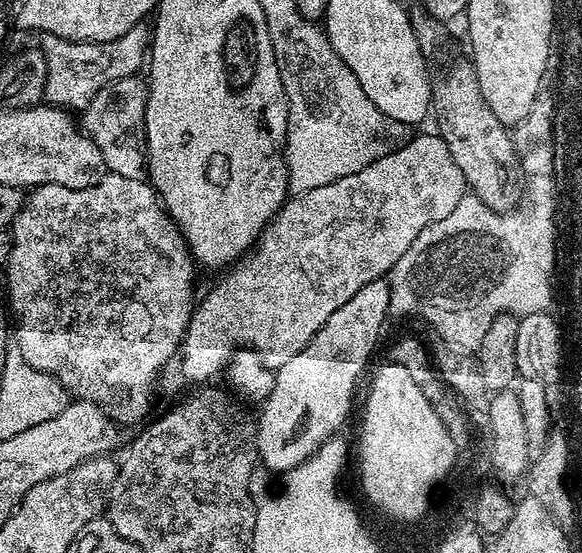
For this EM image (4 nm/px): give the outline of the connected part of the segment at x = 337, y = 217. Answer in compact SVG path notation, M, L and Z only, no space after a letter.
M431 133L431 135L419 135L416 139L409 140L404 147L399 147L396 151L389 152L388 155L387 152L380 154L379 158L369 165L365 165L365 169L361 169L357 173L349 173L345 177L341 177L329 185L321 185L317 189L292 194L283 204L282 209L272 217L271 224L260 233L259 240L255 242L254 247L224 274L228 275L204 299L202 296L198 300L195 312L191 314L187 331L183 335L181 354L172 358L165 368L161 379L162 390L164 387L167 391L177 391L186 383L203 385L214 380L211 378L218 371L220 374L230 363L232 355L240 349L256 351L266 367L278 369L281 365L285 365L285 361L297 357L297 353L301 353L301 349L305 349L305 345L309 345L313 341L313 337L321 329L321 325L325 325L325 321L329 321L329 317L333 317L333 313L337 313L337 309L341 309L341 305L345 305L345 301L349 301L349 297L353 297L353 293L357 293L357 289L361 289L361 285L369 285L369 281L384 278L391 268L397 265L397 261L401 261L401 253L405 253L405 249L409 249L409 245L413 245L413 241L417 241L421 229L441 221L441 217L449 217L449 213L453 213L453 209L457 209L457 205L465 198L468 191L467 182L463 180L461 169L457 169L457 161L453 161L445 141L439 138L438 134Z

